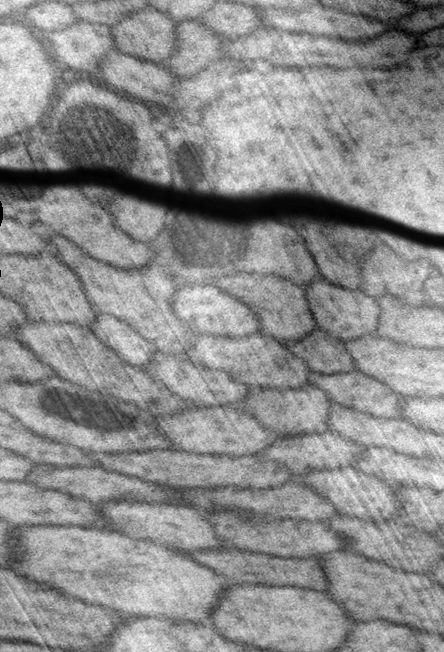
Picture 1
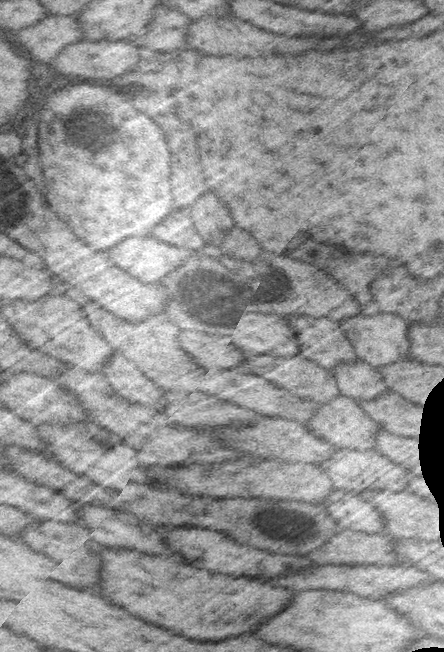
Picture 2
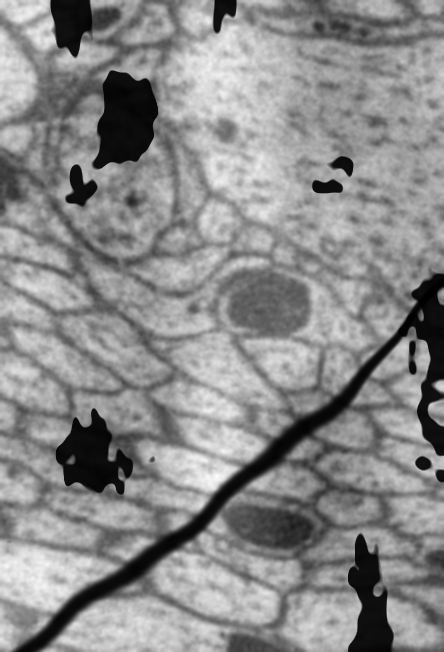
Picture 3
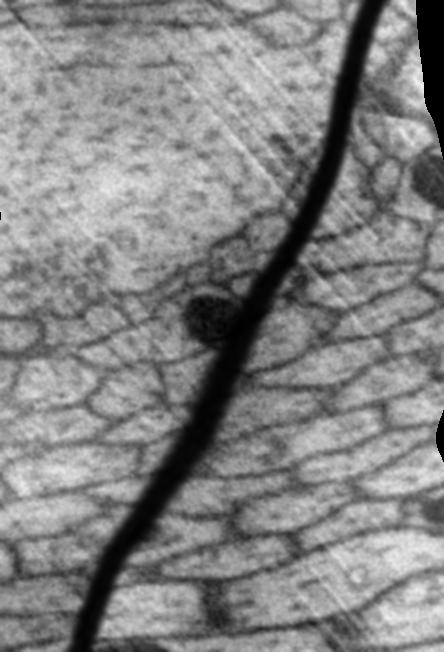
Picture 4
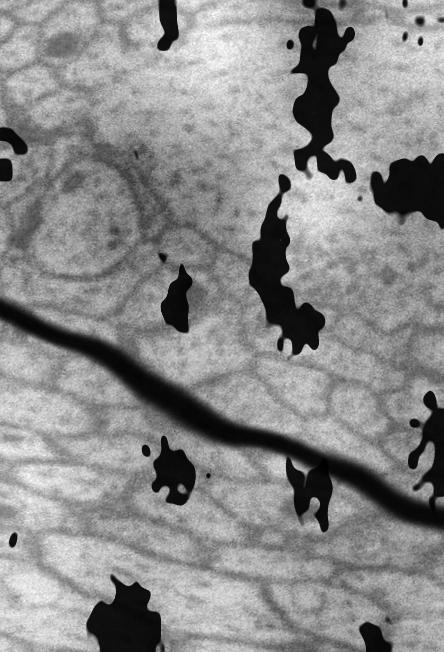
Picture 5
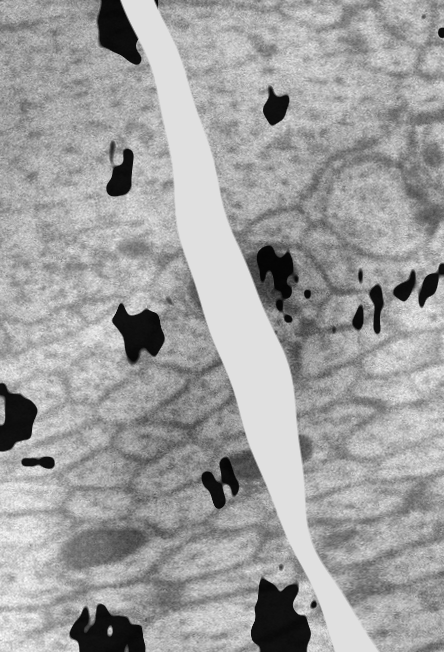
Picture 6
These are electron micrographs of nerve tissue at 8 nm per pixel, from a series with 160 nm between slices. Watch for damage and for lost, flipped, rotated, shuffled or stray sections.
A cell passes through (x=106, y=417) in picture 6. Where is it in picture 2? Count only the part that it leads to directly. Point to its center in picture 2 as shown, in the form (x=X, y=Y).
(x=154, y=344)

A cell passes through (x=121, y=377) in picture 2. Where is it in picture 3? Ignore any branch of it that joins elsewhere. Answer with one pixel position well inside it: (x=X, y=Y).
(x=182, y=396)

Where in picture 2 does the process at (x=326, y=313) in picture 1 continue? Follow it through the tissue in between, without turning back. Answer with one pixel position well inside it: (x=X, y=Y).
(x=383, y=340)

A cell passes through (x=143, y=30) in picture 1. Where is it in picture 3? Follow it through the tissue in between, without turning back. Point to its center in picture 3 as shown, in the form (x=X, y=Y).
(x=106, y=9)

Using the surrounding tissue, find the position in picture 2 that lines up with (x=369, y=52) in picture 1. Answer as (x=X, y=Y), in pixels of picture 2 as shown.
(x=361, y=48)

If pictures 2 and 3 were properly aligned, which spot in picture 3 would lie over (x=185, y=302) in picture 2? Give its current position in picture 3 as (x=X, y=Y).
(x=207, y=302)

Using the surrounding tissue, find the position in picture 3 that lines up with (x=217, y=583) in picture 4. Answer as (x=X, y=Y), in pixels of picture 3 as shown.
(x=199, y=565)

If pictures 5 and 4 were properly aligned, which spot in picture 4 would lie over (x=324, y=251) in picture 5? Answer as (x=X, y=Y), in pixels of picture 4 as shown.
(x=133, y=247)

